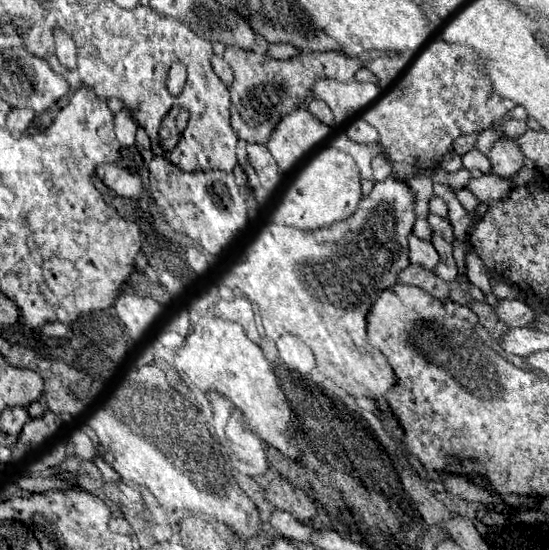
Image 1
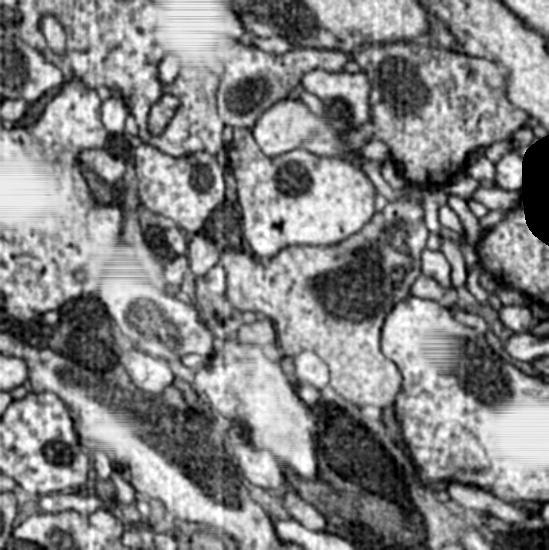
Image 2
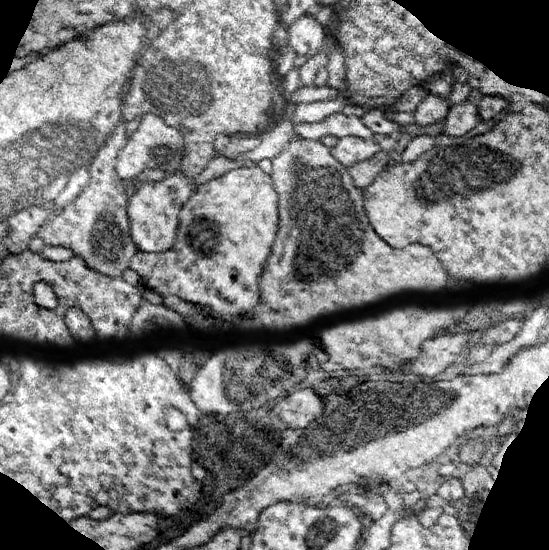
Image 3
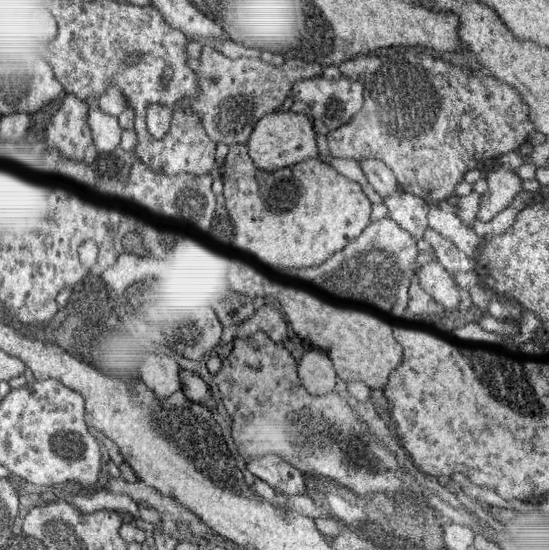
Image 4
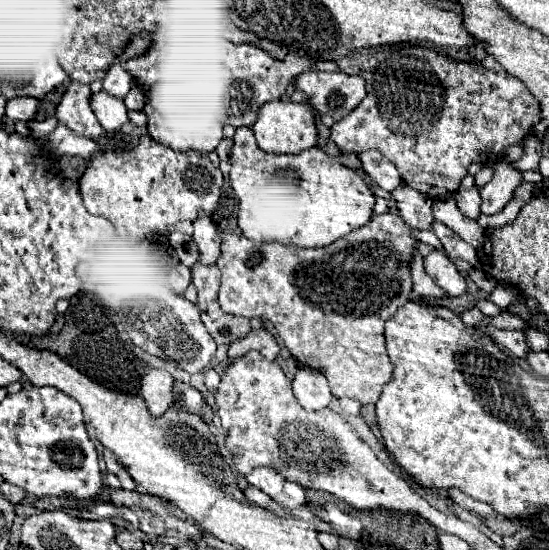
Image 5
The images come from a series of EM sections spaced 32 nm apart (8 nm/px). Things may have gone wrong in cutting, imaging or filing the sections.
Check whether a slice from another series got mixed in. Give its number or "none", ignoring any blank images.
none

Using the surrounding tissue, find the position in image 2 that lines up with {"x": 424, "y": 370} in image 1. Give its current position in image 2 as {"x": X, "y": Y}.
{"x": 433, "y": 379}

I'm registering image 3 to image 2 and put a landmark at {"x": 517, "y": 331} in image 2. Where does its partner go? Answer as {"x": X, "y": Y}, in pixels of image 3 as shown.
{"x": 446, "y": 114}

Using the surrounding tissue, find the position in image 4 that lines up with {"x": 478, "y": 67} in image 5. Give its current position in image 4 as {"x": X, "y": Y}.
{"x": 475, "y": 77}

